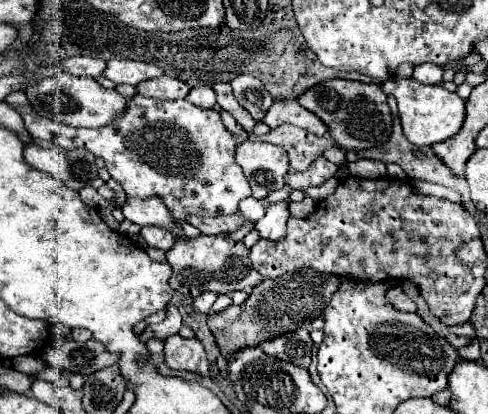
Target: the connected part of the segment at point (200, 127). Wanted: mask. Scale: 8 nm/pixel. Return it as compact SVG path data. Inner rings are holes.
M135 95L129 101L129 107L123 113L123 117L99 129L69 127L65 123L51 121L35 113L29 105L19 107L17 111L21 113L25 129L29 131L31 137L57 143L65 149L75 149L75 147L89 149L95 157L103 157L107 161L111 177L121 183L121 187L129 197L141 197L141 199L159 197L167 205L167 209L171 209L171 215L177 219L185 219L187 215L211 215L211 217L231 215L239 211L239 201L251 195L249 183L241 167L235 163L235 139L225 129L219 113L213 109L199 109L197 105L191 105L187 99L159 101Z

